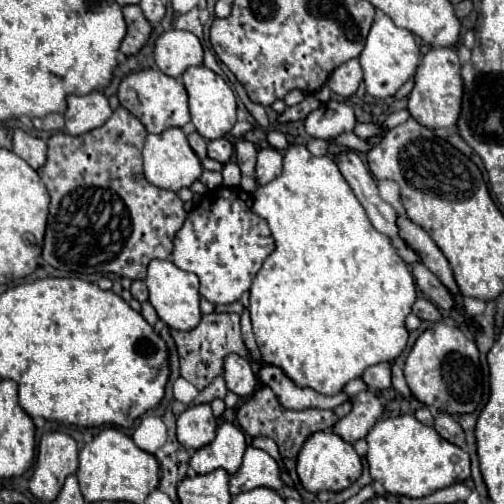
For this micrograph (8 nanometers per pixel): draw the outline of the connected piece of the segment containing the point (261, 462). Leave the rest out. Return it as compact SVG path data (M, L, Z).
M248 447L242 467L234 475L230 475L230 493L238 495L256 487L270 487L274 491L280 491L284 483L280 479L278 463L266 451L258 447Z

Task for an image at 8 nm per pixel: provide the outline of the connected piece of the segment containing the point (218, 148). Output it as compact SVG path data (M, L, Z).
M226 137L208 141L208 157L216 159L220 163L228 163L230 157L232 157L232 151L234 151L234 147L232 147L232 143Z

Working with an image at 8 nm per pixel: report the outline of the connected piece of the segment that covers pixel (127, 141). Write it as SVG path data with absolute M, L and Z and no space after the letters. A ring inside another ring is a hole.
M118 107L114 115L98 129L72 137L56 133L48 139L48 161L38 169L50 193L50 215L42 259L68 273L114 273L128 279L144 279L152 259L168 259L174 247L174 235L186 219L184 205L174 191L158 189L142 175L142 145L148 131L128 109Z

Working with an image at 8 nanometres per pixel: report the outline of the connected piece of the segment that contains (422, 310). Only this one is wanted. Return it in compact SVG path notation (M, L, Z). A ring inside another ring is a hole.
M424 297L416 299L416 303L414 303L414 307L412 307L412 313L418 315L420 319L424 319L424 321L440 321L440 319L442 319L438 307L436 307L432 301L424 299Z

